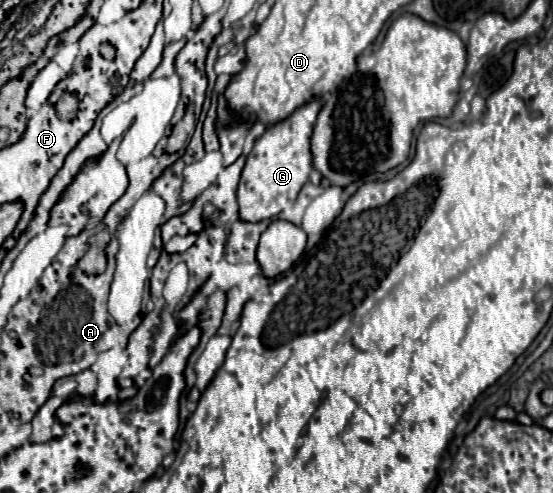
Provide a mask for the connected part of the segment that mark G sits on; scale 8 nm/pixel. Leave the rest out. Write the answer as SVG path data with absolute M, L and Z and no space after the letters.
M313 98L301 108L297 108L287 120L271 126L265 134L255 142L251 154L247 156L245 168L241 172L237 202L239 202L239 218L243 222L261 222L265 218L277 216L291 202L295 202L299 190L307 182L313 166L309 152L309 136L313 132L313 124L319 112L319 100Z

